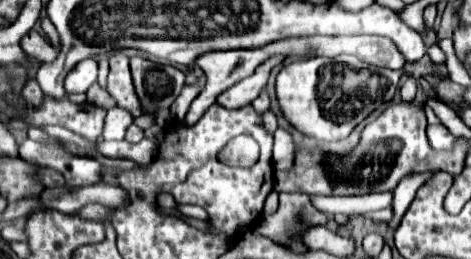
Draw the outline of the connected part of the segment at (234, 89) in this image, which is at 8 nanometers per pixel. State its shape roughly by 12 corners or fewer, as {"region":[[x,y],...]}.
{"region":[[269,56],[253,76],[219,94],[229,110],[251,104],[265,88],[271,68],[287,56]]}

